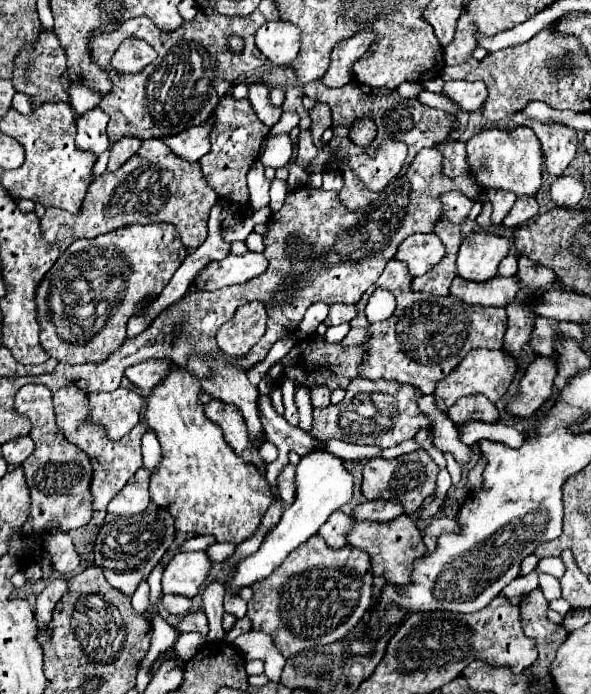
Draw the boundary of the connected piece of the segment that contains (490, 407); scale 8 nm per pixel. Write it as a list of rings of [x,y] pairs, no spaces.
[[[464,396],[464,398],[460,398],[448,410],[448,416],[452,418],[452,422],[456,426],[462,426],[468,420],[480,420],[480,422],[488,422],[488,424],[498,422],[496,406],[492,402],[488,402],[488,398],[484,398],[484,396]]]

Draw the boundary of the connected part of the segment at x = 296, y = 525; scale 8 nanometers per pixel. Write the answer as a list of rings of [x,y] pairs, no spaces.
[[[324,448],[310,450],[304,454],[296,466],[296,498],[294,502],[284,510],[280,522],[274,526],[274,530],[264,538],[260,550],[252,556],[248,556],[244,562],[238,564],[234,580],[232,580],[232,592],[238,594],[240,586],[252,586],[256,580],[266,578],[284,562],[284,558],[302,542],[306,542],[310,536],[318,532],[318,528],[328,520],[328,516],[336,510],[340,510],[344,504],[352,498],[352,486],[354,476],[346,468],[346,462],[342,458],[336,458],[334,454],[326,452]]]

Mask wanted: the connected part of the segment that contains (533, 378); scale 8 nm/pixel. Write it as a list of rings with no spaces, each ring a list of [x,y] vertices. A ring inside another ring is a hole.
[[[538,356],[524,372],[518,394],[508,400],[512,416],[534,416],[538,408],[552,396],[552,382],[556,378],[556,356]]]

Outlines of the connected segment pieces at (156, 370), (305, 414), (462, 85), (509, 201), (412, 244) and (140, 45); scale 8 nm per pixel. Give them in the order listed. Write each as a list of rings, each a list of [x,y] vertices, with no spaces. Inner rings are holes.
[[[150,358],[146,362],[134,364],[126,370],[126,378],[142,390],[152,390],[172,368],[172,360],[168,358]]]
[[[300,386],[300,388],[296,388],[296,392],[294,392],[294,404],[298,406],[298,410],[300,410],[300,428],[302,430],[310,430],[310,426],[312,426],[312,404],[310,404],[310,390],[308,388],[304,388],[304,386]]]
[[[456,80],[446,82],[442,90],[448,98],[452,98],[464,112],[480,110],[480,106],[488,98],[488,88],[484,82],[468,82],[468,80]]]
[[[490,188],[486,190],[486,198],[490,200],[494,212],[492,212],[492,222],[494,224],[500,224],[502,218],[506,218],[506,214],[510,212],[514,200],[516,200],[516,194],[510,194],[506,190],[498,190],[498,188]]]
[[[412,234],[396,250],[394,260],[406,262],[412,276],[426,274],[444,256],[444,244],[436,234]]]
[[[122,42],[112,56],[112,68],[118,72],[138,72],[156,60],[156,50],[148,48],[146,42]]]

